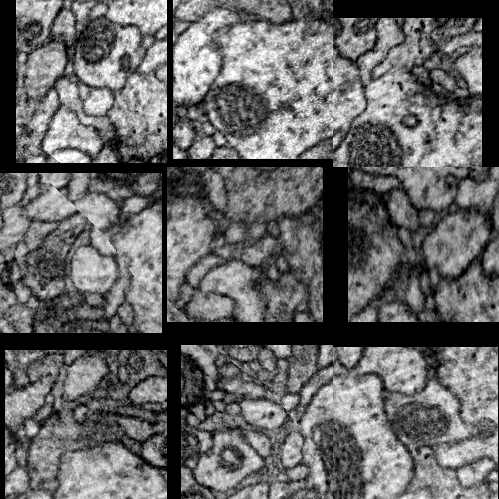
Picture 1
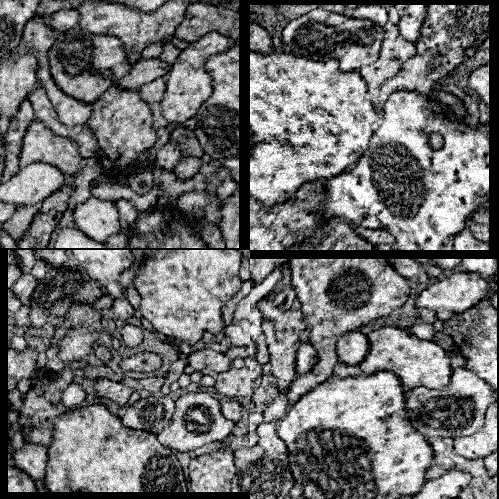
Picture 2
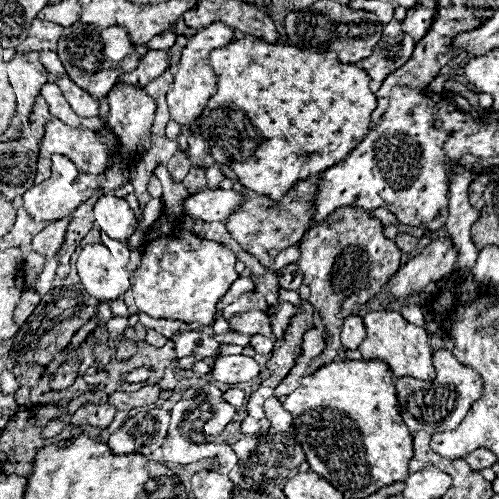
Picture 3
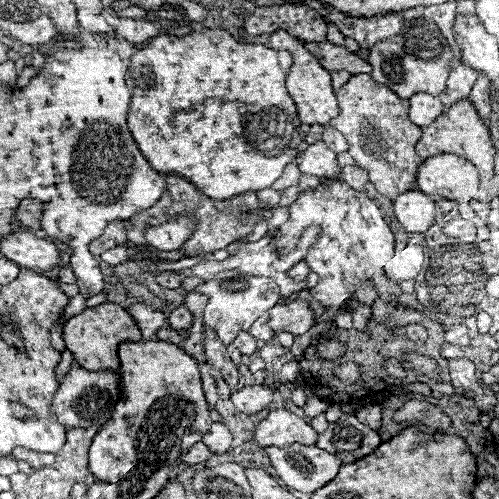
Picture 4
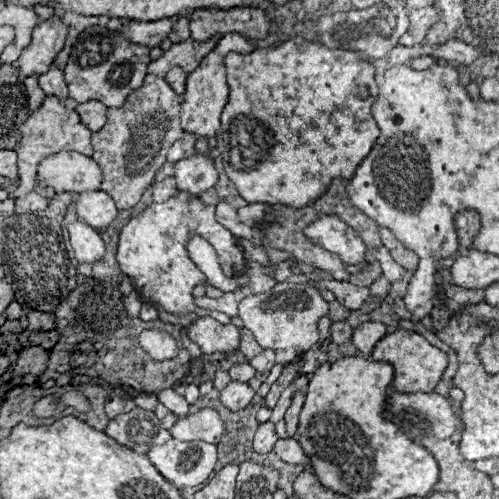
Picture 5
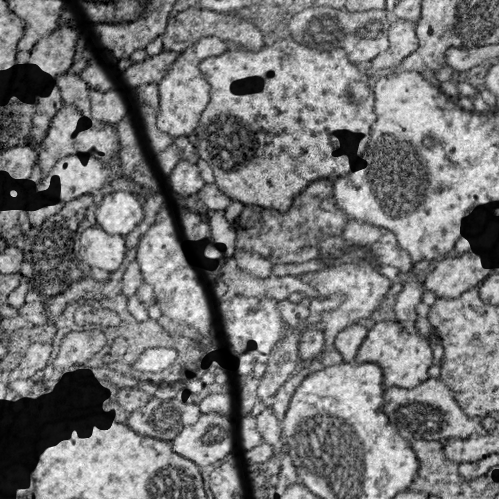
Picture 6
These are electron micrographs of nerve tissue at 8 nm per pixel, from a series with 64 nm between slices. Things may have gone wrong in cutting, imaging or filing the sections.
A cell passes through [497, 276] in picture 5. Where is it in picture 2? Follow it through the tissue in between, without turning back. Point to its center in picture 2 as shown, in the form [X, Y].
[459, 294]

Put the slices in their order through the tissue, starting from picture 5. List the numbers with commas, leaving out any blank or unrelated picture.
5, 4, 6, 1, 2, 3

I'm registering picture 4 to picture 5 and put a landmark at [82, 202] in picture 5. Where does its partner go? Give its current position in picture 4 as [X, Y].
[431, 205]

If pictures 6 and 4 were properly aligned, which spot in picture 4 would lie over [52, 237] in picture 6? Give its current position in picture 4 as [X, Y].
[450, 259]

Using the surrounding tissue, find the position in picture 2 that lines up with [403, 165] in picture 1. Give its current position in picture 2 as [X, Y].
[426, 190]

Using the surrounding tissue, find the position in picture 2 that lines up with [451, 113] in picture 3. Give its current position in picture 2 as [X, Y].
[451, 132]

